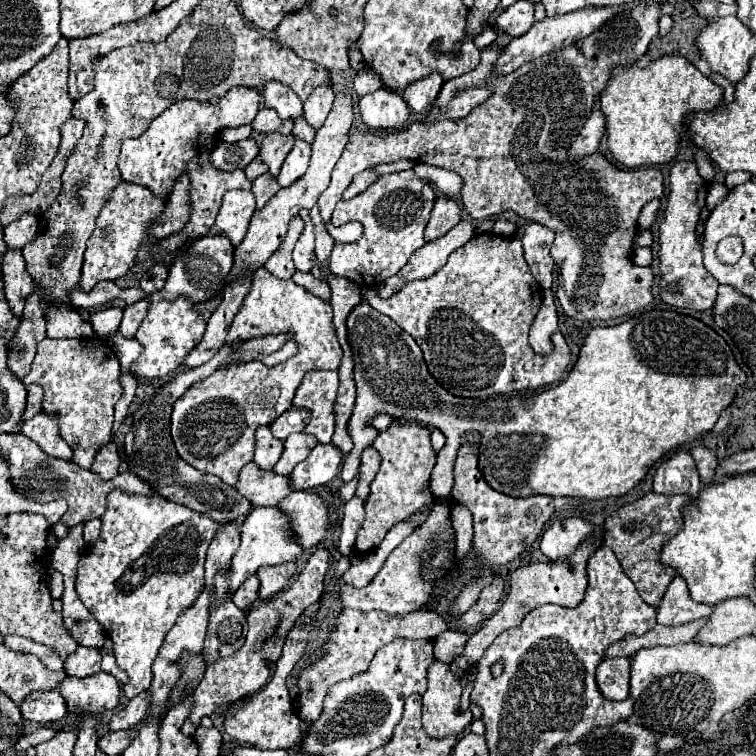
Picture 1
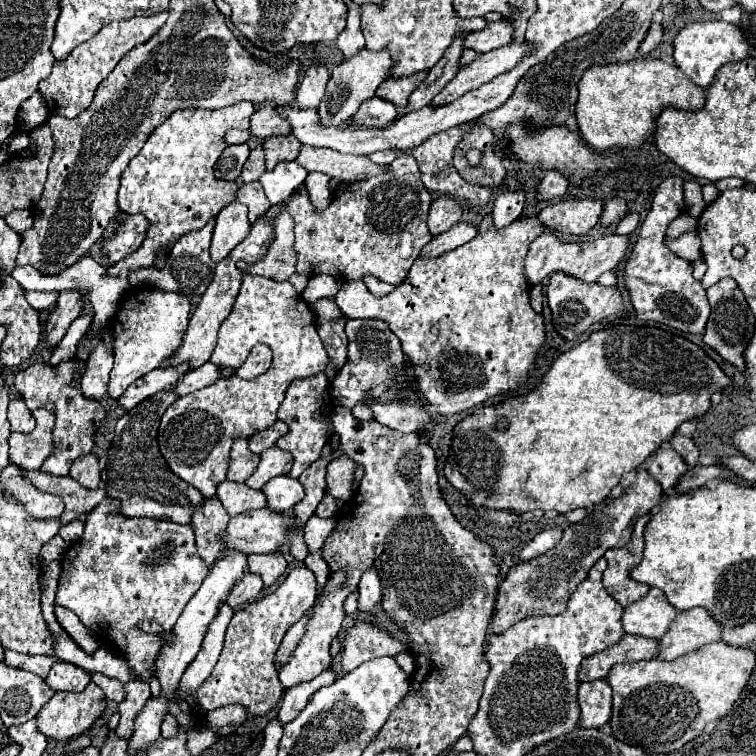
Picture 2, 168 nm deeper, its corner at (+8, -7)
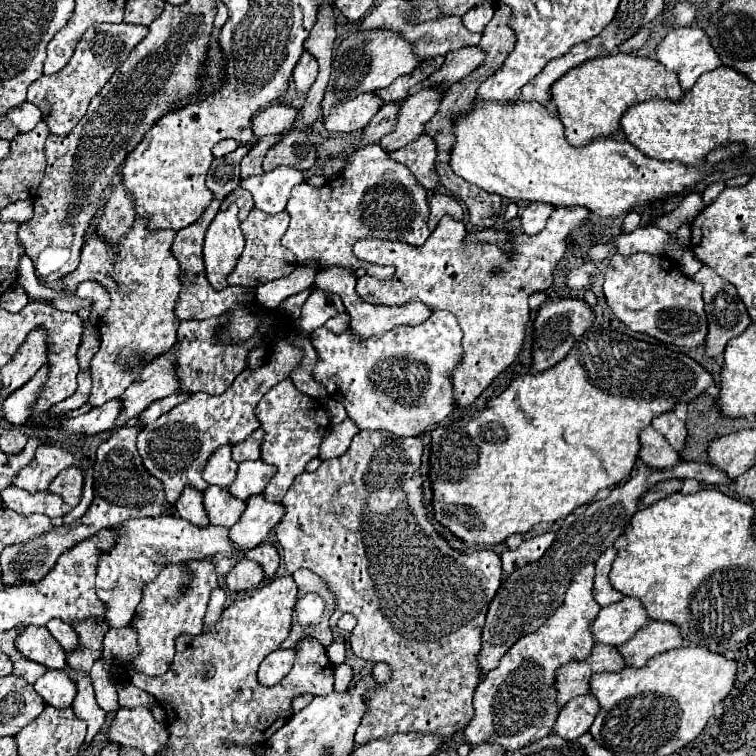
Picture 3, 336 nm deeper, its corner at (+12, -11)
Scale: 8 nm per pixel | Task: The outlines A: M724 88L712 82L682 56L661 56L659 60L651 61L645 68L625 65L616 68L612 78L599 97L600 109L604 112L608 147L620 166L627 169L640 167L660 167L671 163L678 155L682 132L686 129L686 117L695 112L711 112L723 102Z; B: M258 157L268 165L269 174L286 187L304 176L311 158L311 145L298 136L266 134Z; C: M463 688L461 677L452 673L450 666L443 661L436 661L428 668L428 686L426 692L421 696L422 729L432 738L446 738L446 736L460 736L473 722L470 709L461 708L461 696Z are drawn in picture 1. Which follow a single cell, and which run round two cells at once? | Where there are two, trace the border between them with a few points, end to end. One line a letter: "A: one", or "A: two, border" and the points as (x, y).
A: one
B: two, border (293, 136), (292, 145), (283, 159), (276, 177)
C: one

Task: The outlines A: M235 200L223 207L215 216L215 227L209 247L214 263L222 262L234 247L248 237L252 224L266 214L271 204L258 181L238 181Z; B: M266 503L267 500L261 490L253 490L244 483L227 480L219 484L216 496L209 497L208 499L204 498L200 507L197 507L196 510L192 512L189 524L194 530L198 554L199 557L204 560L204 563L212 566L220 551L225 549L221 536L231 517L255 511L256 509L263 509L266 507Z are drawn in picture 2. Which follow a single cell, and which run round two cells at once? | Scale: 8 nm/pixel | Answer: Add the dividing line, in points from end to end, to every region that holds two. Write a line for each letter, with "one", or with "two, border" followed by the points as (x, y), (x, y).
A: two, border (234, 200), (238, 200), (246, 208), (247, 219), (251, 224)
B: two, border (216, 496), (223, 507), (230, 517)

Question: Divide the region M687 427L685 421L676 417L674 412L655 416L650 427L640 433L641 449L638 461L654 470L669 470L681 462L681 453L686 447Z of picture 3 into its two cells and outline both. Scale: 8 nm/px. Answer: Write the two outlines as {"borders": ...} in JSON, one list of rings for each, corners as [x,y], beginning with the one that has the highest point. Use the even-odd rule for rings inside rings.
{"borders":[[[[674,412],[655,416],[651,423],[652,428],[668,441],[678,454],[683,453],[686,447],[687,427],[685,421],[676,417]]],[[[652,426],[645,427],[640,433],[641,449],[638,461],[654,470],[669,470],[681,462],[681,454],[674,451],[661,433]]]]}

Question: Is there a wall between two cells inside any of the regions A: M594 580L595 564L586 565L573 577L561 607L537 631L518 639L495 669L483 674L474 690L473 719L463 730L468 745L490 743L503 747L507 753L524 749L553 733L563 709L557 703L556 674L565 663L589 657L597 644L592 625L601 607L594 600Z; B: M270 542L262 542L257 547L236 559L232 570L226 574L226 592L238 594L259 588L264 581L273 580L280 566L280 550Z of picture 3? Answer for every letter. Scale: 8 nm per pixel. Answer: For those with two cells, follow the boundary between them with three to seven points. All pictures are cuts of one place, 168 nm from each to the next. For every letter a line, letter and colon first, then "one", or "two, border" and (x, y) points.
A: one
B: two, border (242, 557), (253, 560), (261, 568), (265, 580)

